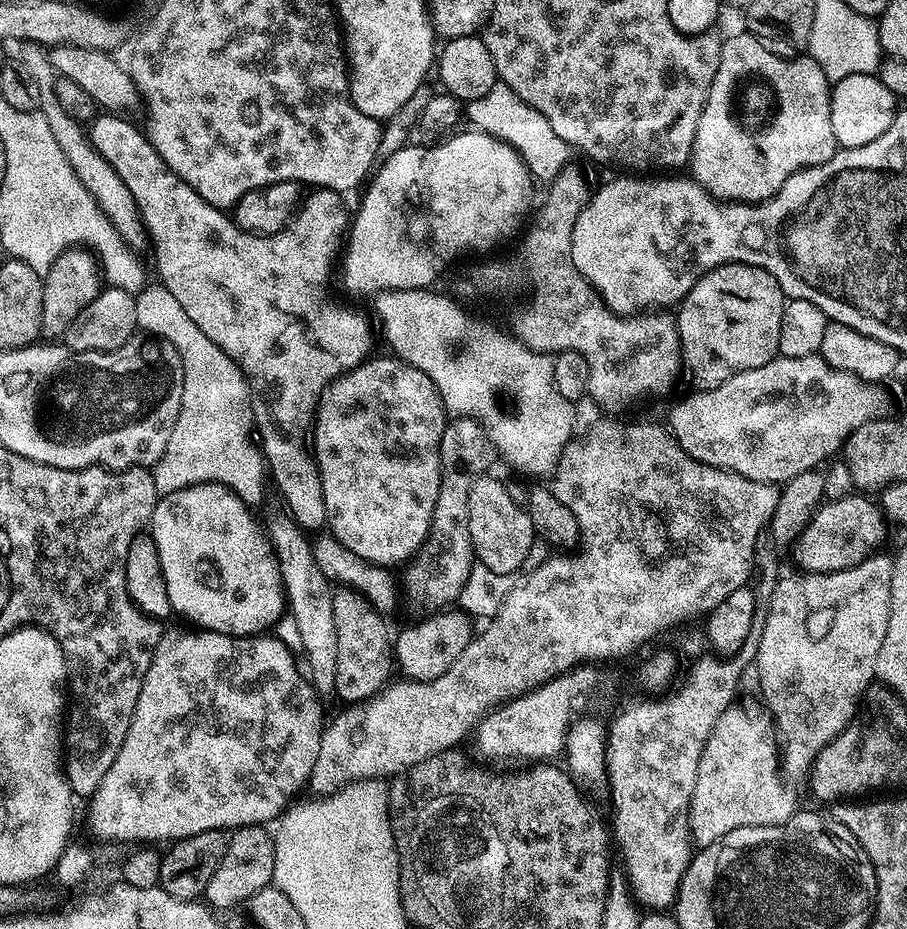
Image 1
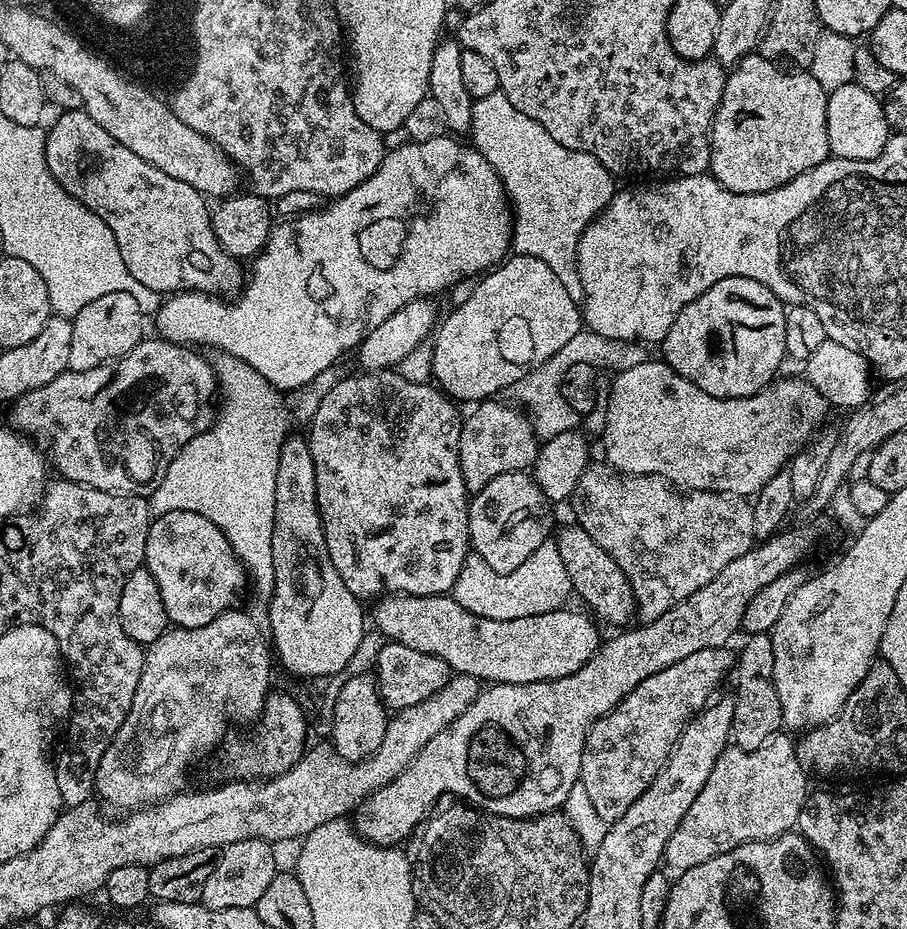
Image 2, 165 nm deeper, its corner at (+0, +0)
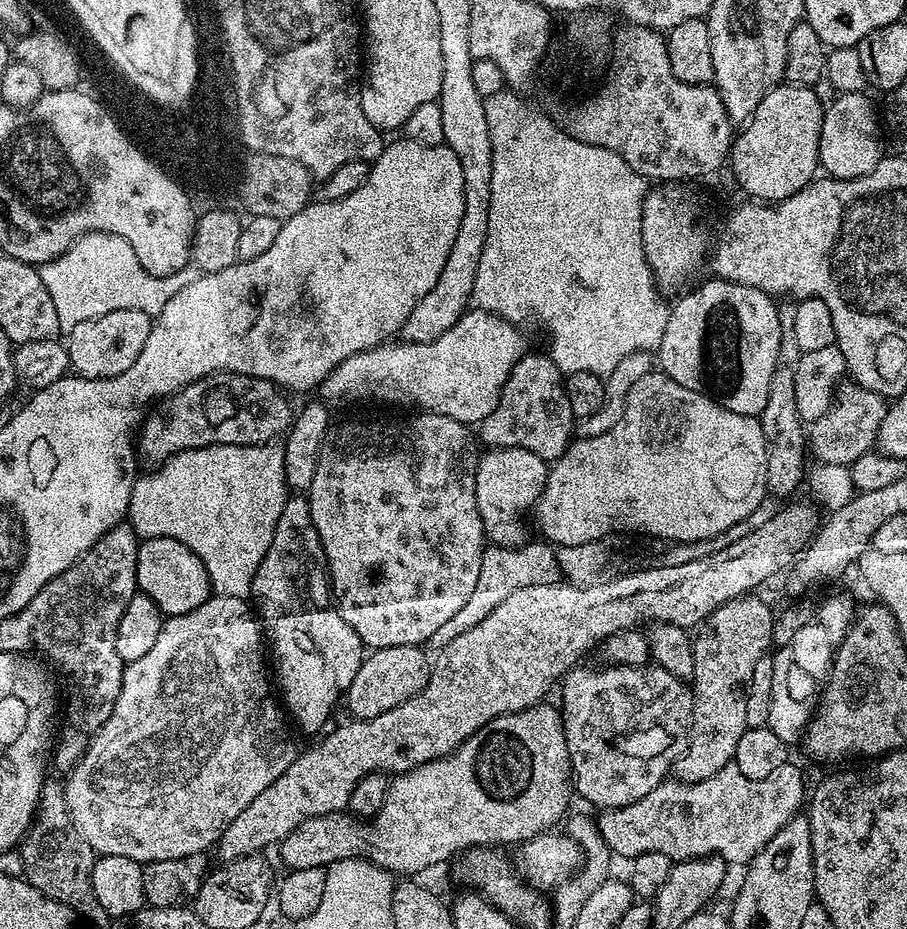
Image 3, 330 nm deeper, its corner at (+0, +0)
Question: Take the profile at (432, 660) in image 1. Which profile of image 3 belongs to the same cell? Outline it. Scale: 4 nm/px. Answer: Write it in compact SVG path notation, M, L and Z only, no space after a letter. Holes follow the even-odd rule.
M386 646L369 651L358 666L358 674L354 674L354 682L350 682L346 693L346 704L351 715L358 720L378 718L378 714L386 714L386 710L394 710L394 706L402 706L414 694L418 694L426 686L428 675L432 669L430 656L424 653L423 647Z

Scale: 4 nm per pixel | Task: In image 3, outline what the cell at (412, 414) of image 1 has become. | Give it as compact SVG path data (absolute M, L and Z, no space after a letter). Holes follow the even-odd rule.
M416 410L416 411L413 411L413 412L412 412L412 413L411 413L411 414L408 414L408 415L405 415L405 416L408 416L408 417L406 417L406 418L405 418L405 420L384 420L384 421L380 421L380 420L352 420L352 421L350 421L350 422L349 422L349 424L340 424L340 425L338 425L338 426L337 426L337 428L336 428L336 425L335 425L335 427L333 427L333 428L332 428L332 429L331 429L331 431L329 431L329 433L328 433L328 435L327 435L327 436L325 436L325 437L324 437L324 441L323 441L323 442L322 442L322 446L321 446L321 447L320 447L320 453L319 453L319 454L318 454L318 470L314 470L314 482L310 482L310 486L309 486L309 487L308 487L308 491L307 491L307 493L306 493L306 499L307 499L307 501L308 501L308 505L309 505L309 506L310 506L310 514L311 514L311 515L312 515L312 517L313 517L313 518L314 518L314 530L318 530L318 538L319 538L319 539L320 539L320 545L321 545L321 546L322 546L322 550L323 550L323 551L324 551L324 562L325 562L325 565L326 565L326 571L327 571L327 574L328 574L328 579L329 579L329 581L330 581L330 596L331 596L331 599L332 599L332 600L333 600L333 601L334 601L334 607L336 607L336 608L337 608L337 610L338 610L338 611L339 611L339 612L340 612L340 613L341 613L341 614L342 614L342 618L343 618L343 619L344 619L344 621L345 621L345 622L346 622L346 626L350 626L350 630L354 630L354 634L358 634L358 638L359 638L359 639L360 639L360 640L361 640L361 641L362 641L362 643L364 643L364 646L365 646L365 649L368 649L368 650L375 650L375 649L378 649L378 648L385 648L385 647L386 647L386 646L410 646L410 645L411 645L411 644L414 644L414 645L417 645L417 646L424 646L424 645L427 645L427 644L428 644L428 643L429 643L429 641L431 641L431 638L432 638L432 636L433 636L433 635L434 635L434 634L438 634L438 630L439 630L439 629L440 629L440 627L442 627L442 626L443 626L443 625L444 625L444 624L445 624L445 622L446 622L446 621L448 621L448 619L449 619L449 618L454 618L454 614L458 614L458 610L462 610L462 605L463 605L463 604L464 604L464 603L465 603L465 602L466 602L466 601L468 601L468 599L469 599L469 598L470 598L470 593L472 593L472 592L473 592L473 591L474 591L474 586L475 586L475 584L476 584L476 583L478 583L478 570L482 570L482 554L483 554L483 553L484 553L484 550L485 550L485 547L486 547L486 537L485 537L485 535L484 535L484 523L483 523L483 522L482 522L482 518L481 518L481 517L480 517L480 515L479 515L479 514L478 514L478 502L477 502L477 501L476 501L476 461L477 461L477 459L478 459L478 451L477 451L477 452L476 452L476 444L477 444L477 441L476 441L476 440L475 440L475 439L474 439L474 436L473 436L473 440L474 440L474 441L472 441L472 436L471 436L471 434L470 434L470 433L468 433L468 432L471 432L471 431L470 431L470 428L469 428L469 425L467 425L467 424L463 424L463 423L462 423L462 422L454 422L454 418L446 418L446 417L445 417L445 416L443 416L443 415L442 415L442 414L434 414L434 413L433 413L433 412L422 412L422 411L419 411L419 410Z

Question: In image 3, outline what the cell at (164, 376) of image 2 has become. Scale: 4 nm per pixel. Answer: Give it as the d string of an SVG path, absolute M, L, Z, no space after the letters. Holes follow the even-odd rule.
M215 372L203 376L201 380L179 388L173 396L165 396L145 415L138 429L139 455L152 463L149 465L159 466L169 456L185 452L187 448L205 448L211 444L267 444L275 441L287 433L294 419L294 408L288 405L287 398L275 384L262 378L237 372Z

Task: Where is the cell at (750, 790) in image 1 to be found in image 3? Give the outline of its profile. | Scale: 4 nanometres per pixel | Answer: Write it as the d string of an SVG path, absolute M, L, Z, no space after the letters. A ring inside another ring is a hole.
M731 763L718 770L714 778L706 778L706 782L685 784L675 778L665 779L664 783L650 790L646 798L638 798L638 802L622 806L618 811L601 811L597 815L600 817L595 817L594 827L606 842L608 851L617 857L635 858L641 856L643 852L657 852L666 854L673 862L679 862L701 860L703 856L718 856L729 865L744 866L764 849L766 842L770 842L770 838L774 838L774 834L778 834L782 826L786 826L786 822L796 817L805 800L804 776L794 765L777 763L771 769L768 778L751 781L738 770L736 764Z

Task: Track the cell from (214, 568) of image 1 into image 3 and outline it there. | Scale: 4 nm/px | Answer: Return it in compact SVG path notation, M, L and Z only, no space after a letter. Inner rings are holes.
M150 538L139 541L136 559L136 586L143 595L155 602L165 617L190 614L208 597L213 595L212 583L206 574L206 566L182 542L174 538Z

